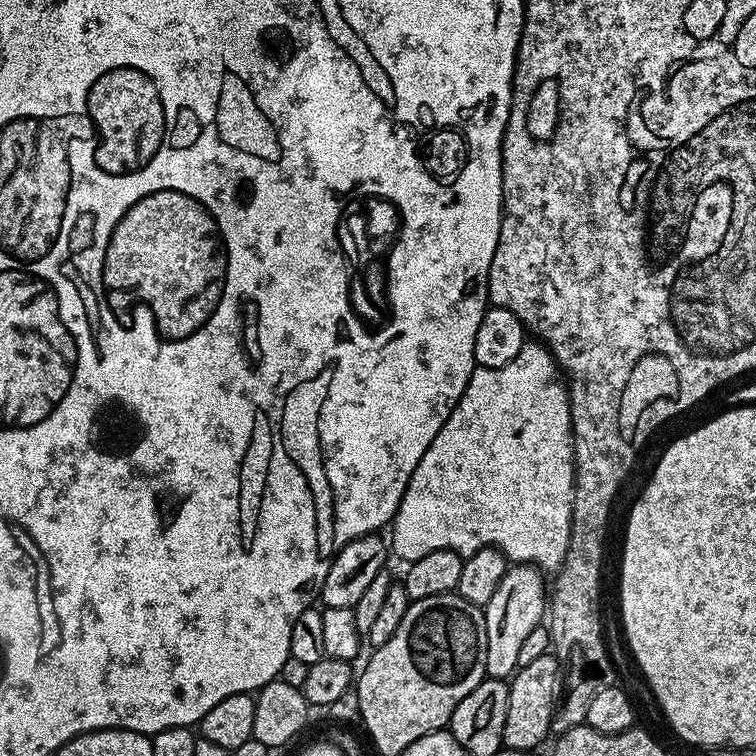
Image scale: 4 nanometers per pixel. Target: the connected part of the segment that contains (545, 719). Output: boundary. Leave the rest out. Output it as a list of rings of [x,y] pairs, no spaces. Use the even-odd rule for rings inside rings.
[[[549,654],[530,662],[530,666],[519,669],[511,677],[508,684],[510,706],[506,706],[506,730],[504,731],[504,748],[513,748],[521,754],[528,754],[531,748],[536,748],[552,732],[552,714],[558,707],[558,697],[562,692],[562,669],[555,655]]]

